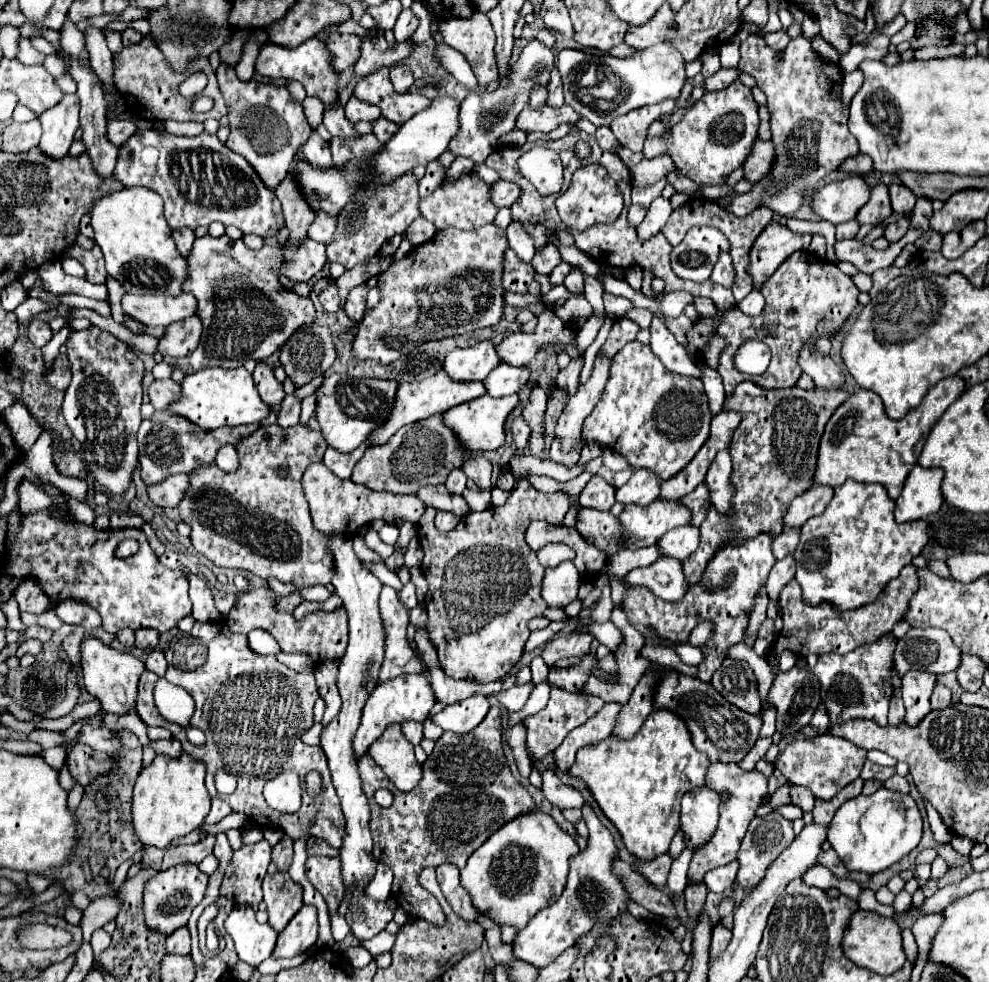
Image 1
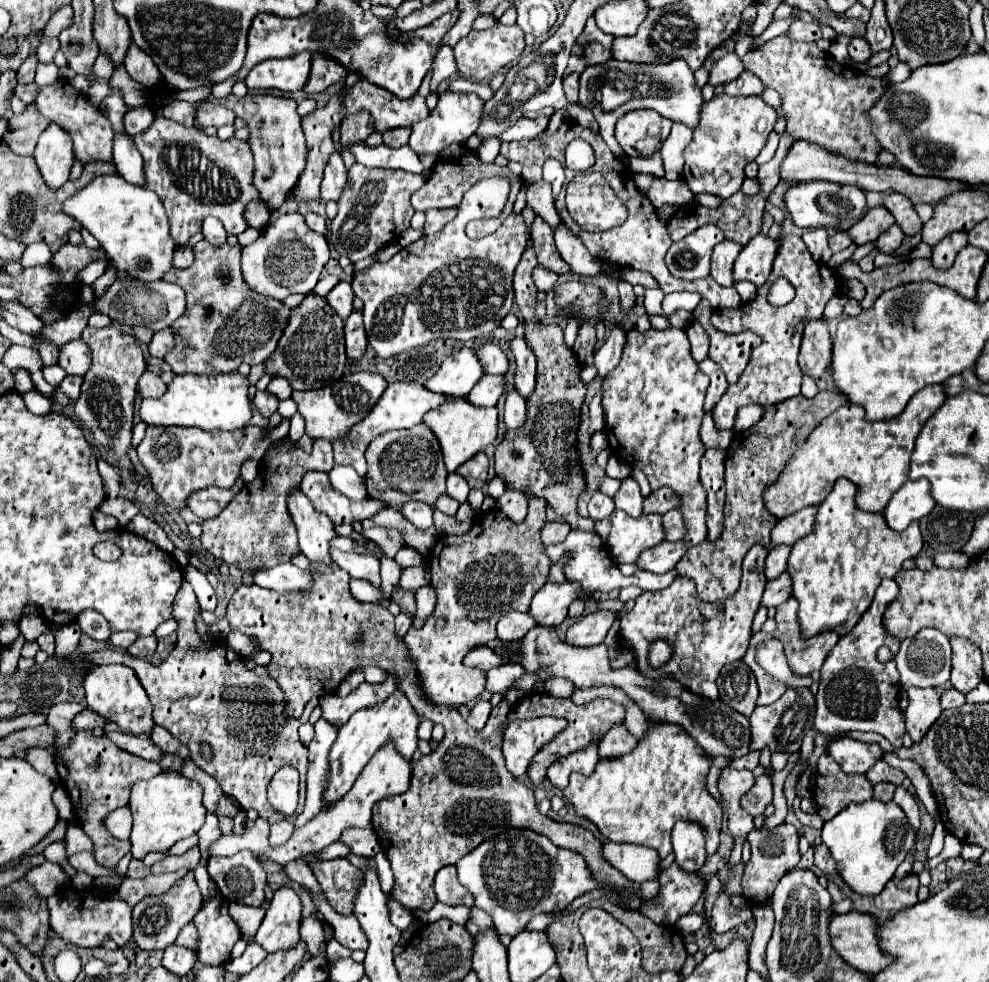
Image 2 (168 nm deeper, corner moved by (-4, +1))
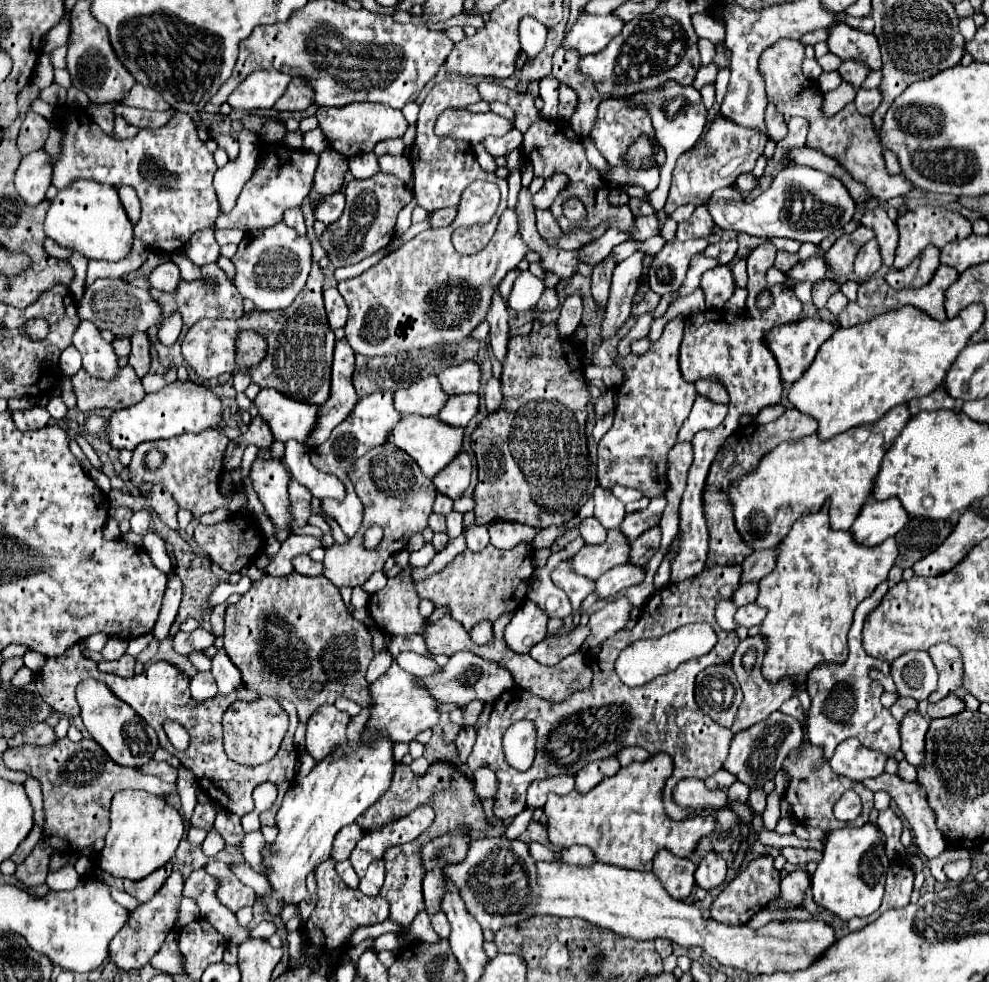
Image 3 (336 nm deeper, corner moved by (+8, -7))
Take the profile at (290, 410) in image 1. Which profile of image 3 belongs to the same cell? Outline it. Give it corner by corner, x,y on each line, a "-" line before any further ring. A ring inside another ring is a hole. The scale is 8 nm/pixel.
203,431
203,433
187,433
167,441
151,441
141,443
133,449
133,459
129,465
129,477
135,485
143,481
151,481
163,485
179,505
179,509
187,509
199,519
205,513
211,513
219,507
227,507
219,491
219,481
223,473
223,457
229,439
221,431

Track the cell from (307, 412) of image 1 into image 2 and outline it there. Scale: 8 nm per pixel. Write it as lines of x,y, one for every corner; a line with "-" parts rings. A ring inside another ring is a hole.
297,412
291,419
290,419
290,429
288,437
293,442
298,442
298,440
305,434
305,420
301,415

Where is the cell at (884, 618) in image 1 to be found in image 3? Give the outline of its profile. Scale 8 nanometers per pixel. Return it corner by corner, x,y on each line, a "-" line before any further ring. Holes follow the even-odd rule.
755,635
755,637
743,639
743,641
739,643
739,647
737,647
733,659
731,659
733,671
735,671
737,679
739,679
741,691
743,691
743,695
745,695
745,699
743,699
739,711
737,711
735,723
733,723
733,727
731,727
733,733
737,733
737,731
741,731
741,729
747,729
747,727
751,727
751,725
755,725
755,723
767,719
769,713
777,711
783,701
787,701
789,697
793,697
793,695
799,691
799,683
795,683
795,679
779,679
779,683
767,683
767,679
763,679
763,673
759,671
759,667
761,667
761,661
763,661
765,651
767,651
767,639
763,639
763,635
-
749,647
755,647
755,649
757,649
757,663
755,663
755,669
753,669
751,673
745,673
743,667
741,667
741,657
743,657
743,653
745,653

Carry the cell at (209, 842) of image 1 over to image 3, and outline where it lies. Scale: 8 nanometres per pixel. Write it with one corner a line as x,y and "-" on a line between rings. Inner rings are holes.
167,863
167,867
161,867
159,871
155,871
155,875
147,875
147,879
139,879
139,881
127,879
125,891
129,895
133,895
135,899
139,899
141,903
145,903
159,891
159,887
165,883
165,879
171,875
171,871
173,871
173,863

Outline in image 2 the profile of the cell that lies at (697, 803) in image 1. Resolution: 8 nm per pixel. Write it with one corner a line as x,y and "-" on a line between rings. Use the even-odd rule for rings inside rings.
677,823
673,827
673,855
675,863
683,871
697,873
707,857
703,847
703,829
693,823

